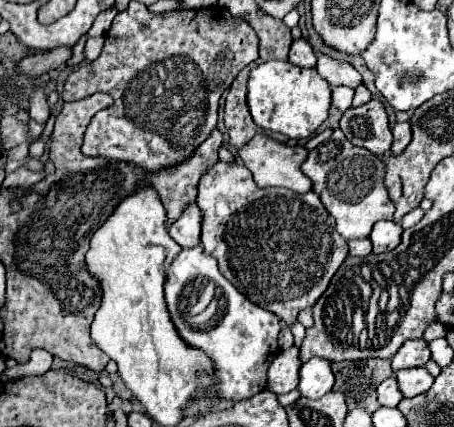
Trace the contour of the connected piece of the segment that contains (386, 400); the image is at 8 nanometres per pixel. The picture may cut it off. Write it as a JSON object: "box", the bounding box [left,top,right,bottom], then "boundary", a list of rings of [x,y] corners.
{"box":[378,376,404,408],"boundary":[[[394,376],[386,378],[386,382],[382,382],[382,384],[378,386],[378,402],[380,402],[382,406],[396,408],[402,398],[404,398],[404,396],[402,396],[402,392],[398,390],[398,384],[396,384],[396,378],[394,378]]]}

